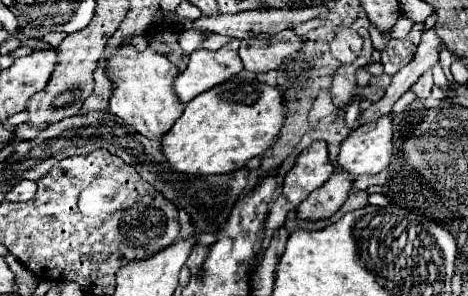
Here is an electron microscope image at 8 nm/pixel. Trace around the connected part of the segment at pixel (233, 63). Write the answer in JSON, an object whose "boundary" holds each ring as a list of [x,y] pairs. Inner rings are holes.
{"boundary":[[[231,38],[223,48],[209,52],[209,50],[195,50],[189,56],[189,66],[175,78],[173,90],[179,96],[181,104],[191,102],[197,94],[229,80],[231,76],[243,70],[239,62],[239,40]]]}

